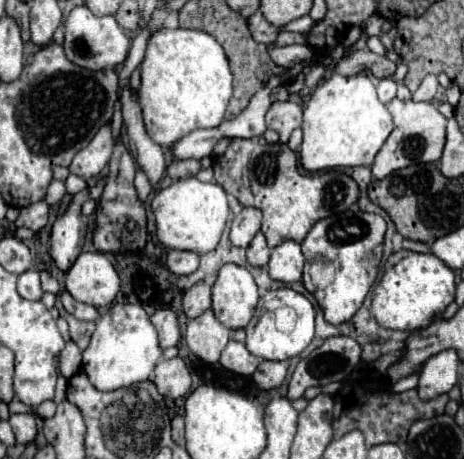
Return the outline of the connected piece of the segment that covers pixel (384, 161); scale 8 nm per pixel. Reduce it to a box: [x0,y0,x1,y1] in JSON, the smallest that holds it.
[372,80,446,178]

